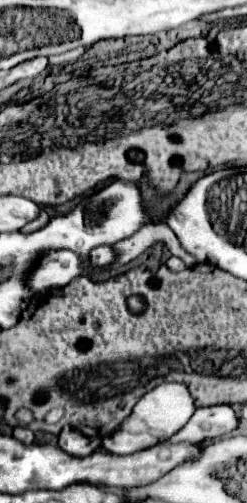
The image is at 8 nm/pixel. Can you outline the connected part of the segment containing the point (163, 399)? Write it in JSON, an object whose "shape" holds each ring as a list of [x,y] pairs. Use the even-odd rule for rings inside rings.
{"shape":[[[159,384],[157,388],[147,392],[141,398],[141,402],[137,402],[131,416],[123,424],[123,430],[127,430],[127,432],[113,432],[111,436],[105,436],[103,448],[111,454],[133,454],[137,450],[145,450],[149,446],[165,442],[173,434],[177,434],[177,430],[181,430],[185,426],[185,422],[189,422],[189,418],[193,416],[193,410],[195,410],[195,400],[183,384]],[[135,422],[143,424],[143,426],[133,428]]]}

